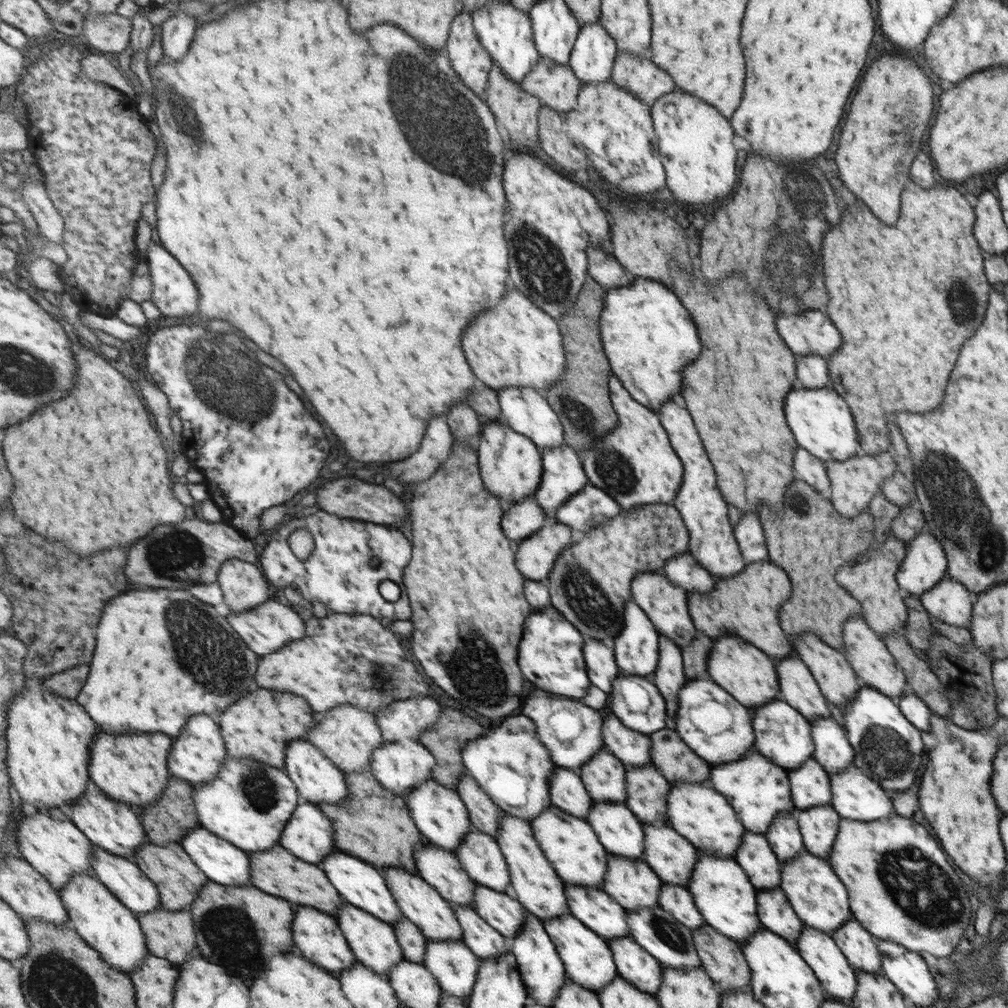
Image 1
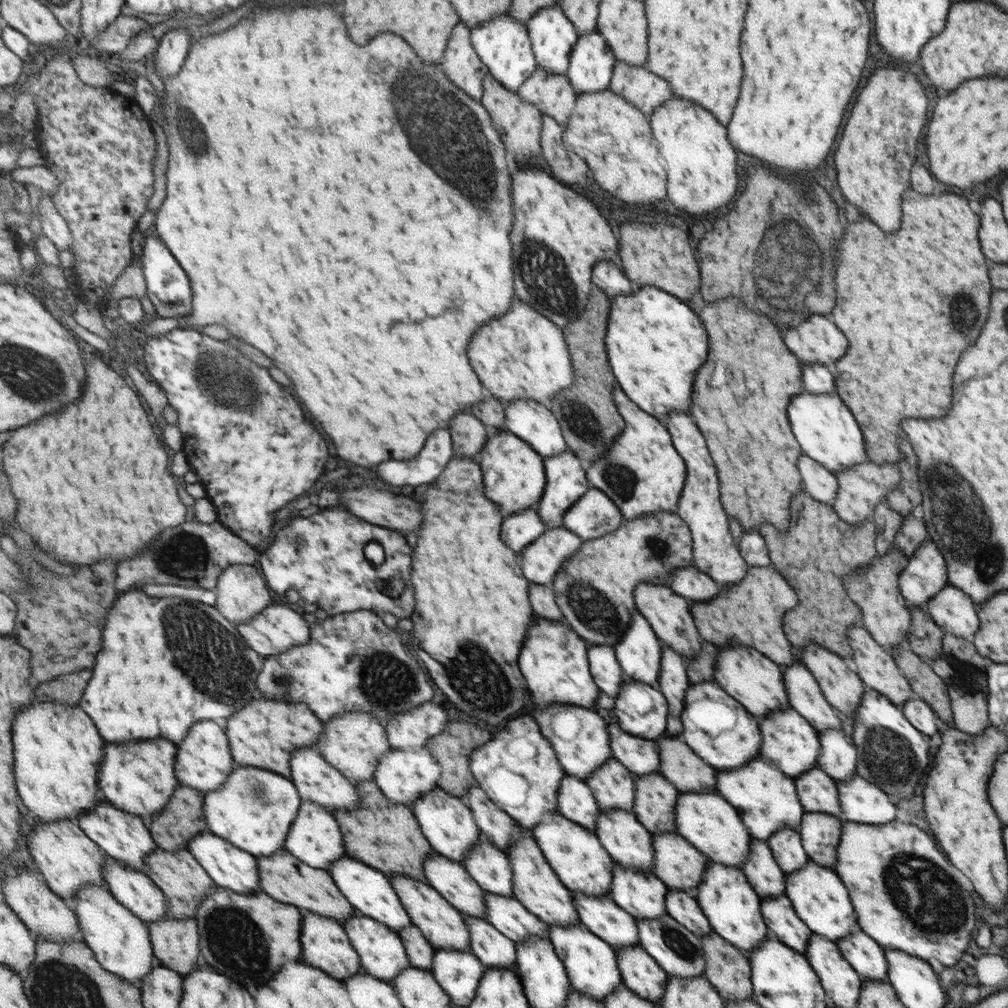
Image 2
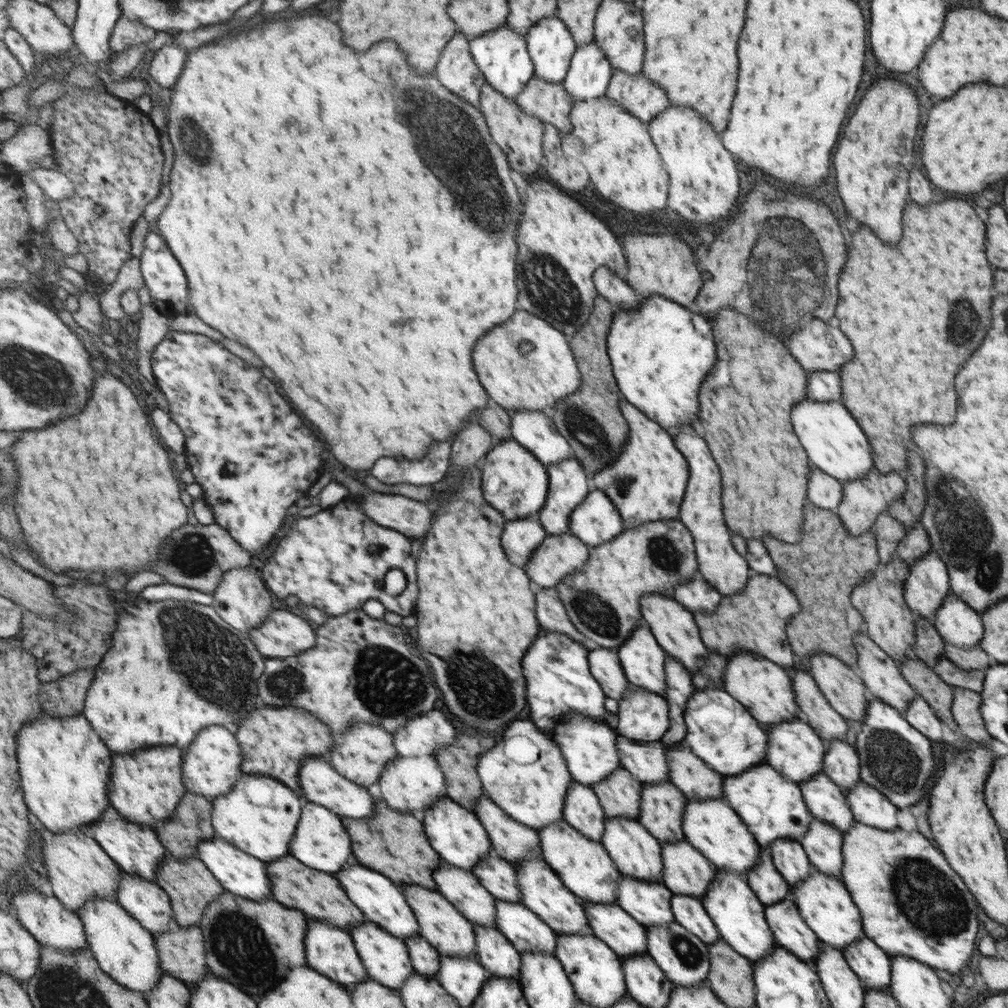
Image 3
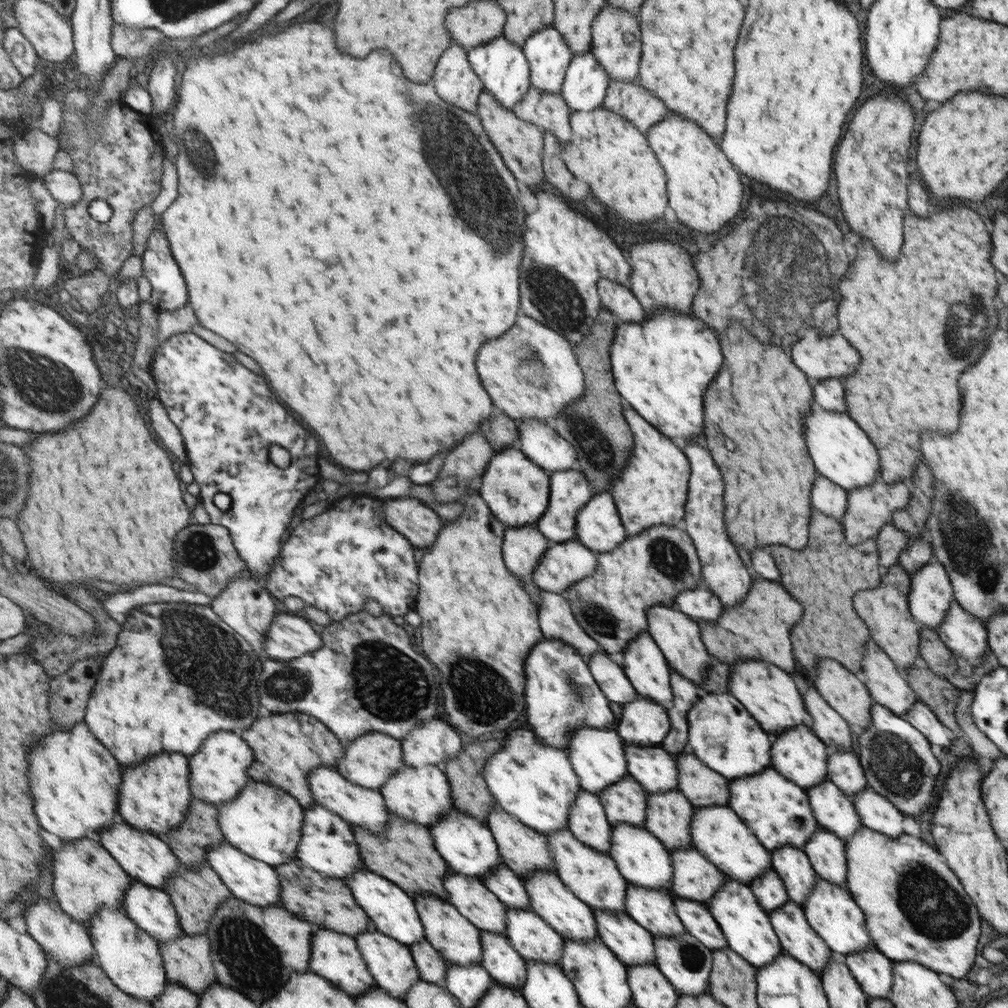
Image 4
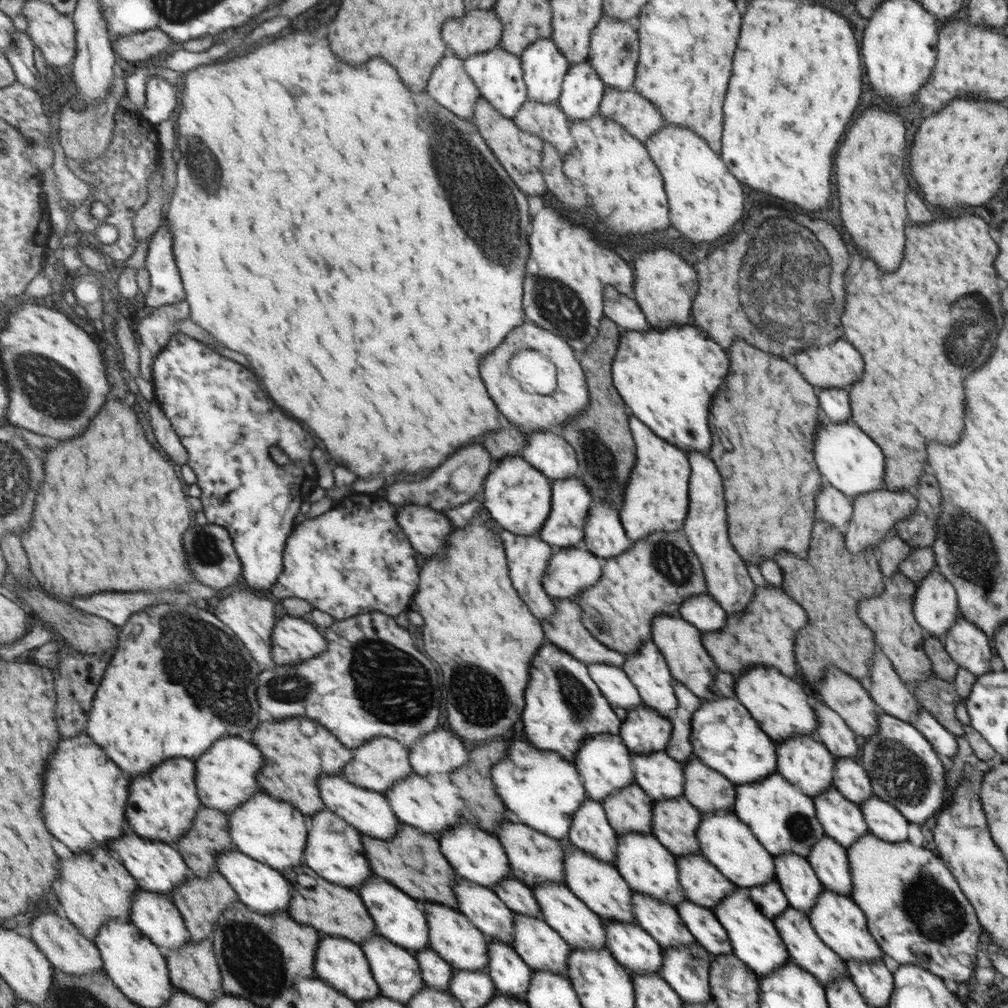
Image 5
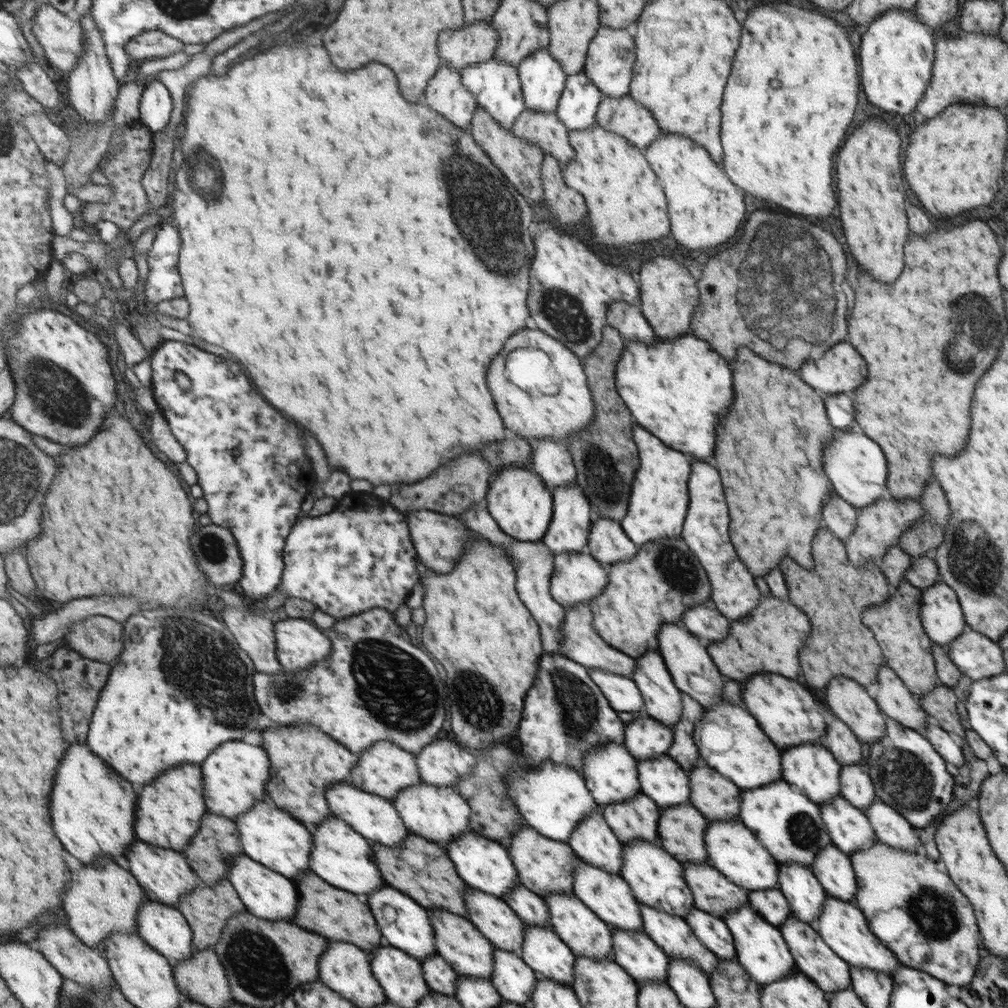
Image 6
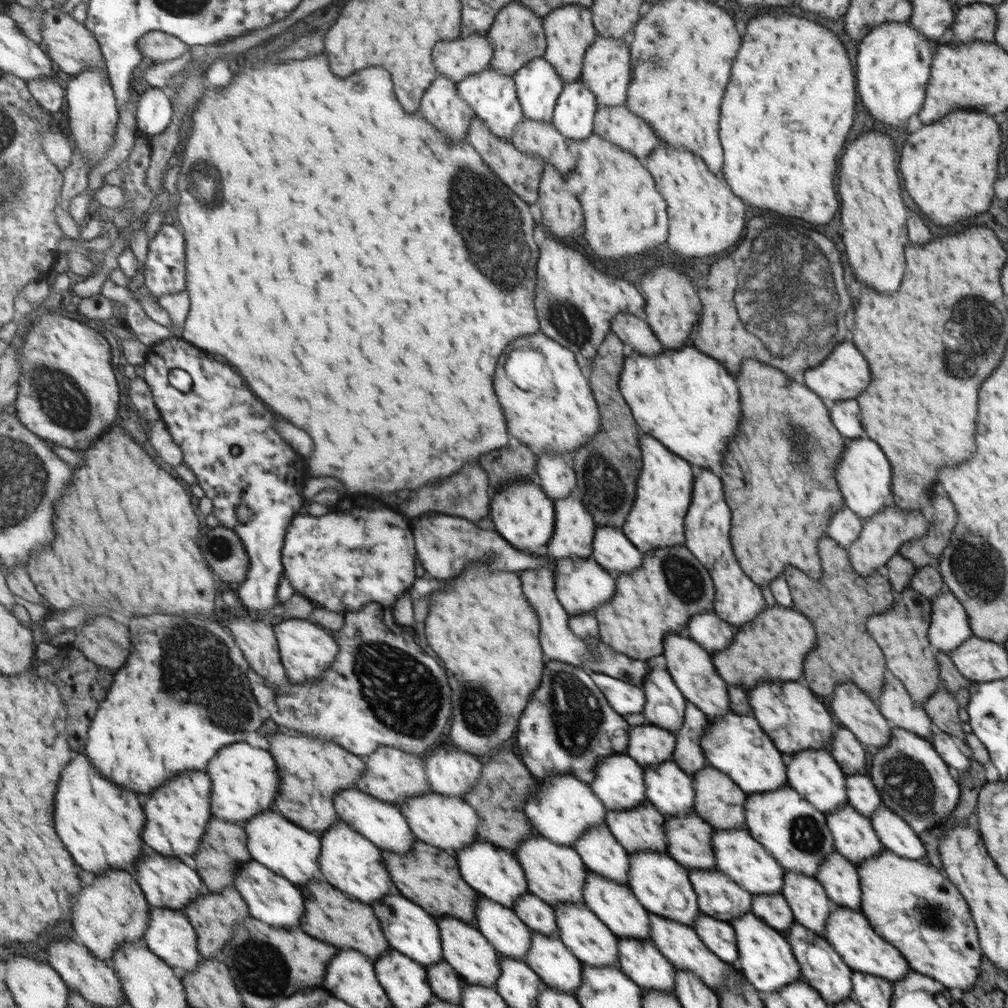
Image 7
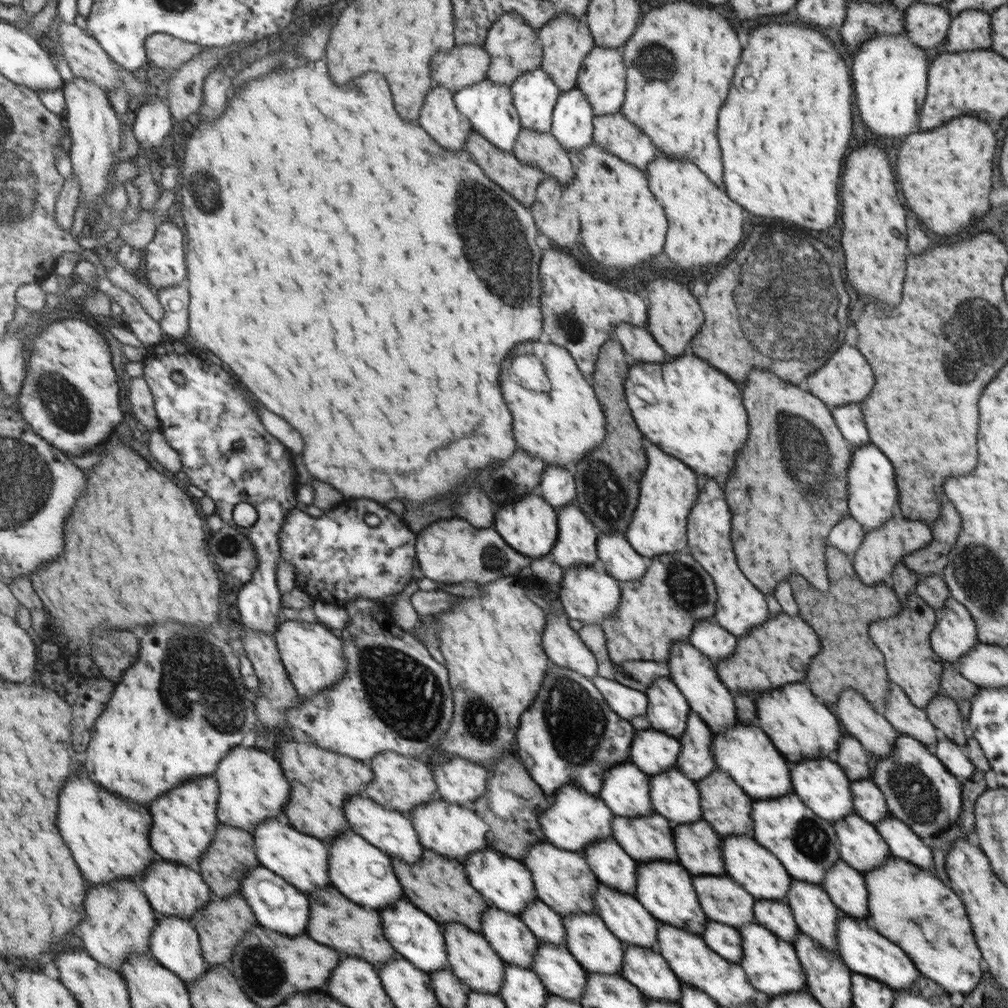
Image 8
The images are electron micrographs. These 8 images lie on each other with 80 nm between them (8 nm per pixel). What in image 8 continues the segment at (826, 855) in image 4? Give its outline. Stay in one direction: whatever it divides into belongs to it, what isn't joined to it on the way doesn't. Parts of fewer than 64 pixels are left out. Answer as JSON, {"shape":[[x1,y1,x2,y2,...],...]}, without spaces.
{"shape":[[840,858,825,871,822,887,841,914,867,919,868,891,863,874]]}

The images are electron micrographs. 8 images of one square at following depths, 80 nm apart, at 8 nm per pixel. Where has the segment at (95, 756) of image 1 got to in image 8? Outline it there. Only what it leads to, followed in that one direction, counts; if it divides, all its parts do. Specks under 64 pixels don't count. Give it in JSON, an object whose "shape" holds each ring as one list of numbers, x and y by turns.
{"shape":[[203,775,198,776,197,780,191,780,189,784,185,782,179,788,173,788,173,792,165,794,161,800,155,800,151,804,153,832,150,838,153,848,165,860,198,869,219,824,219,798,221,790,217,779,214,775]]}

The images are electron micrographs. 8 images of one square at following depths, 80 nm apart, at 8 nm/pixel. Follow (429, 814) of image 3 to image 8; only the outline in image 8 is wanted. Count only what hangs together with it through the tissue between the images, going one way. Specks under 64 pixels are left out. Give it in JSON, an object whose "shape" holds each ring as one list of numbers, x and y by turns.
{"shape":[[485,847,472,852,463,863,471,884,481,892,490,905,503,912,518,916,526,904,537,899,529,870,520,860,512,859,499,851]]}

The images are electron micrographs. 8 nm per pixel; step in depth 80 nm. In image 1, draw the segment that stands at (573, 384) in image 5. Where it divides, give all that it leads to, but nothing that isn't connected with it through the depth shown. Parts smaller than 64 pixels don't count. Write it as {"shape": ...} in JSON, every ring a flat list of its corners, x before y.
{"shape":[[513,290,501,308,477,316,465,332,465,354,480,382,499,392,509,387,527,387,543,394,543,390,559,383,565,372,566,357,559,325,532,300]]}

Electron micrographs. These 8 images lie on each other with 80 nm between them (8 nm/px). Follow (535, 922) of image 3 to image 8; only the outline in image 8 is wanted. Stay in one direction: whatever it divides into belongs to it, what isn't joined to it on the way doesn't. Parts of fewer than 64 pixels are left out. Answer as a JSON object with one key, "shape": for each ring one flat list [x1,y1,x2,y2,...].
{"shape":[[538,940,530,969,537,975,547,994,551,993,563,998,563,1000,575,1003,581,998,581,993,585,990,587,972,582,966,579,966,579,963,563,944,555,946]]}

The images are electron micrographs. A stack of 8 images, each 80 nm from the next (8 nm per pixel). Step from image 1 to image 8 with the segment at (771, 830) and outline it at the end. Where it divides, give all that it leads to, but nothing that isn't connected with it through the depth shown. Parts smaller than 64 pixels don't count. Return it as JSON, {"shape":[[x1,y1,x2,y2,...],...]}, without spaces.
{"shape":[[792,879,786,904,792,911,800,933,817,941,824,949,838,957,836,918,841,914,823,887]]}

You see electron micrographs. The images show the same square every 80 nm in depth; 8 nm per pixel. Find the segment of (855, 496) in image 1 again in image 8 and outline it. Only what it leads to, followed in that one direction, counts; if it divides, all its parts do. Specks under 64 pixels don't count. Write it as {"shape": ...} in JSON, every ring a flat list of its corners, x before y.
{"shape":[[896,513,893,518,885,520,885,524,881,524,879,528,864,532,863,542,852,554,853,569,856,570,861,583,865,585,886,582,889,580,893,568,895,568,895,563,903,560,910,552,925,548,931,542,930,525,919,522,919,520,907,520]]}

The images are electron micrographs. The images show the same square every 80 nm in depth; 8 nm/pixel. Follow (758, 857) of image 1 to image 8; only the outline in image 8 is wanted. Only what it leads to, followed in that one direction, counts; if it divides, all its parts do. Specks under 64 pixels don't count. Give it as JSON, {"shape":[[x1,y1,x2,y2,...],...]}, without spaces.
{"shape":[[775,899,755,900,752,912,757,924,768,928,781,940,792,944,797,934,800,934,792,911,786,902]]}

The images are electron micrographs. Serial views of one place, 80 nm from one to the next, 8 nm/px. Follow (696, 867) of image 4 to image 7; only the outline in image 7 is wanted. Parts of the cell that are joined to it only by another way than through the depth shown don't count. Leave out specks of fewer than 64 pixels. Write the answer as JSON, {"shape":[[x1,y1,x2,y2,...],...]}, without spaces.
{"shape":[[693,869,693,884,697,896,699,911,717,920,737,919,751,912,753,895,741,890,717,870]]}

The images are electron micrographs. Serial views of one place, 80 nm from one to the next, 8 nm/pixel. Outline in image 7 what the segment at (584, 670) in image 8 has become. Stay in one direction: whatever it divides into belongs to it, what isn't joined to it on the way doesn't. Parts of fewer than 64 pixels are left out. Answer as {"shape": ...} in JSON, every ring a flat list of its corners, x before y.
{"shape":[[537,568,537,570,525,570,518,572,518,577,522,582,524,596,527,601,535,608,536,616,539,617,540,623,540,648,544,650,545,656,549,656,550,660,556,660,570,664,585,671,591,670,591,664,588,664,588,650,583,641,575,637,569,630,567,622,569,614,565,612,564,607,557,599,555,588,555,578,548,568]]}

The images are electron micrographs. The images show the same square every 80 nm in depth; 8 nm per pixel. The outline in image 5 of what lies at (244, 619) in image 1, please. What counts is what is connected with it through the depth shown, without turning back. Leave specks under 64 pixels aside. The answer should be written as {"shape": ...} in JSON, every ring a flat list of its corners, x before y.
{"shape":[[291,615,277,621,272,639,272,655,277,665,296,665,329,650,329,640,322,630]]}

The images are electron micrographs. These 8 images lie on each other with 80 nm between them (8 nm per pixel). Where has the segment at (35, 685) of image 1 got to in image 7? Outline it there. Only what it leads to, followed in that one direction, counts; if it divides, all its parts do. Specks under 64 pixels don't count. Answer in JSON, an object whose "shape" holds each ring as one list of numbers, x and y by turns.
{"shape":[[76,752,75,760,65,768,65,776,61,776,61,788,57,792,57,832,61,832,61,840,65,840,65,846,69,852,73,852,73,858,77,864,81,864,87,872,105,872,105,870,126,870,134,872,139,858,143,858,144,837,141,838,143,826,147,826,148,819,137,792,121,788,119,784,113,784,105,776,101,778,101,772,87,758,85,752]]}

